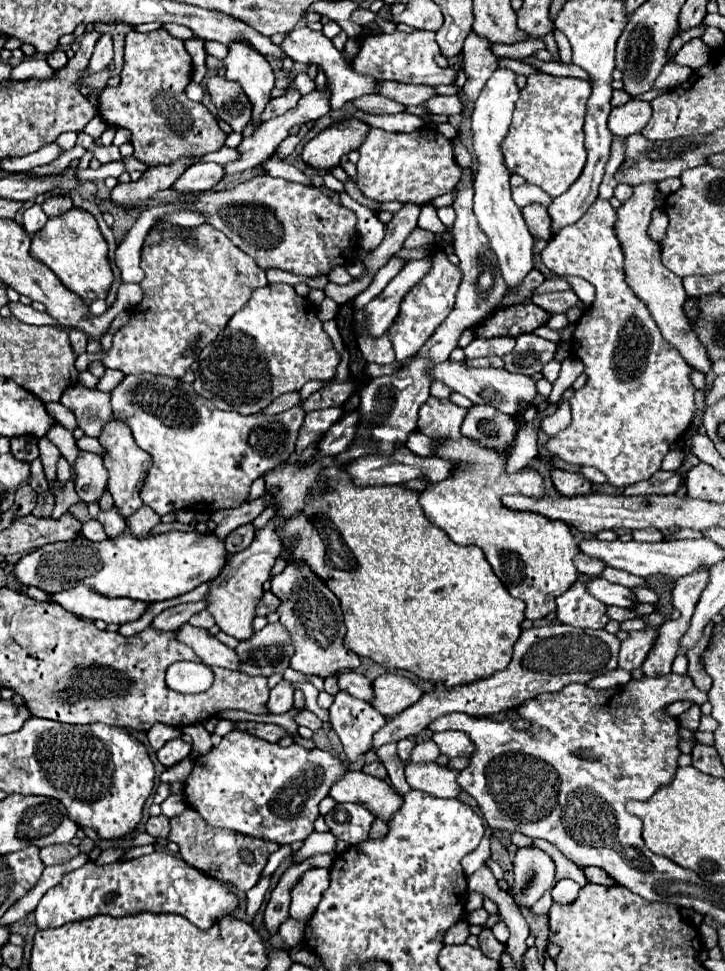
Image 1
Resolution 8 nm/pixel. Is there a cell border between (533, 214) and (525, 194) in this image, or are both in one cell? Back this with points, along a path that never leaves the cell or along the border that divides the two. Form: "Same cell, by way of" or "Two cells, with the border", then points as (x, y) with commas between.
Two cells, with the border (521, 208), (527, 207), (528, 205), (532, 205), (532, 203), (539, 203), (540, 205), (543, 205), (545, 208), (547, 208)

